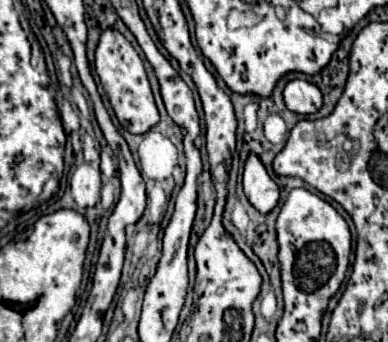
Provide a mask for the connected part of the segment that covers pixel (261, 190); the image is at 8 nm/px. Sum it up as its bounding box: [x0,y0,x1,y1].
[243,155,279,211]

